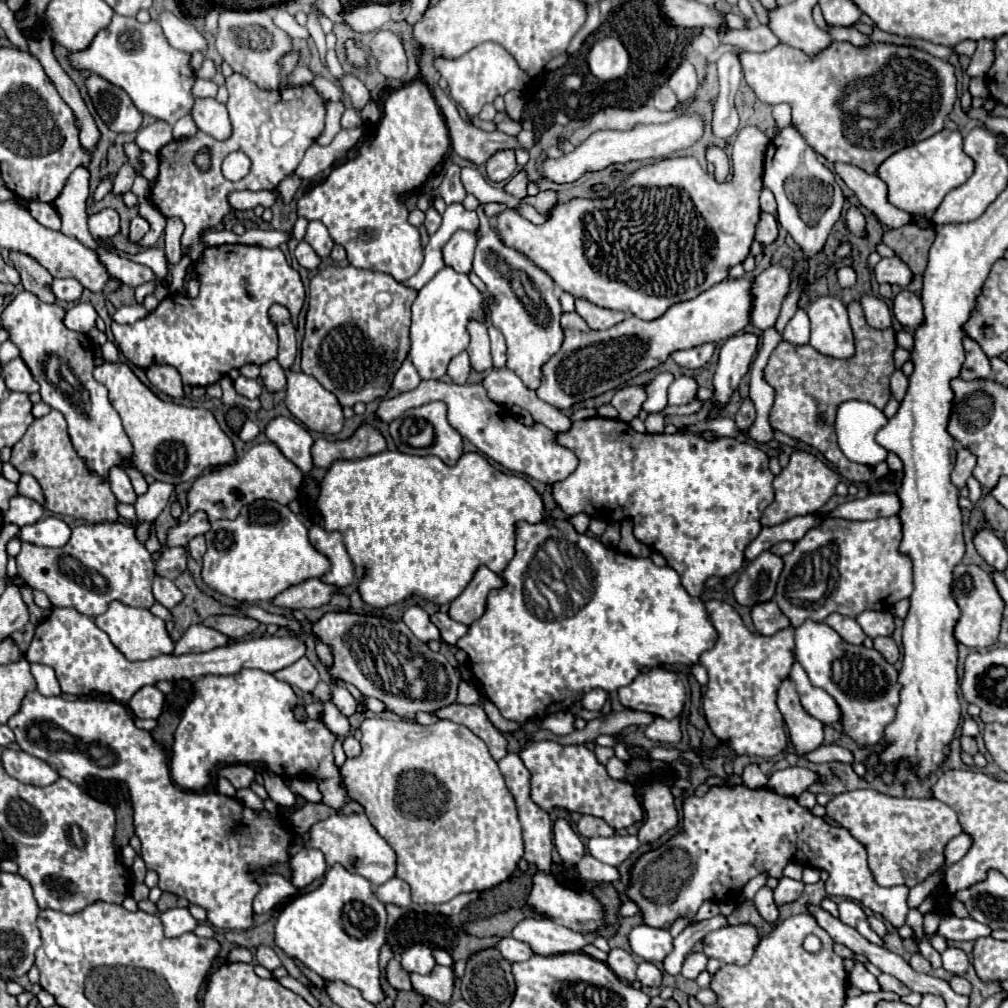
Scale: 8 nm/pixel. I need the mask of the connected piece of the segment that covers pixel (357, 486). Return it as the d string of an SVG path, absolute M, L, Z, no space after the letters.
M384 450L380 454L360 458L360 460L338 460L330 466L326 478L320 484L320 496L318 496L318 510L324 518L326 530L340 530L344 536L344 546L356 566L356 578L358 578L358 590L366 604L384 608L390 604L396 604L408 596L422 596L424 600L436 602L436 604L450 604L456 596L462 594L462 590L468 586L472 576L480 566L488 566L492 572L500 574L506 564L514 558L514 546L516 546L516 524L528 522L528 524L540 524L544 520L544 502L542 496L520 476L516 474L502 474L496 470L484 456L478 452L466 452L460 456L460 460L454 466L446 466L436 456L410 456L402 452L390 452Z

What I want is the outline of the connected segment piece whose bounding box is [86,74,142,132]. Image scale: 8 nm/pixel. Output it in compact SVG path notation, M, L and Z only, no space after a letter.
M90 74L86 80L88 94L94 102L94 108L98 110L100 118L106 122L106 126L114 132L136 132L142 126L142 114L132 104L128 94L106 82L104 78Z

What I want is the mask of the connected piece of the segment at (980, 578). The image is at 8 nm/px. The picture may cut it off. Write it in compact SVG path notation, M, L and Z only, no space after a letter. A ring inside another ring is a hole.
M958 564L954 568L954 584L952 584L952 594L956 598L956 604L960 606L960 620L956 624L954 636L960 644L984 650L996 644L998 632L1000 632L1000 622L1002 622L1002 610L1004 610L1004 600L998 594L998 588L990 576L990 572L982 570L980 566L966 566Z

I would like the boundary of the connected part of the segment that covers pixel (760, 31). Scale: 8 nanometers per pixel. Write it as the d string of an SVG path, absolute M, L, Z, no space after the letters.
M718 26L720 44L740 46L750 52L766 52L780 44L780 40L770 32L768 26L754 26L750 30L730 30L726 26Z

